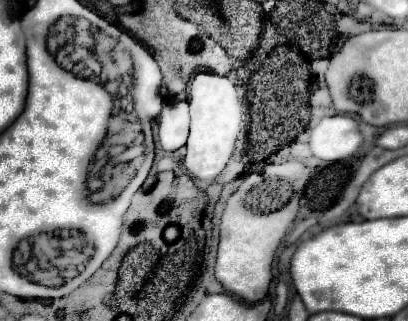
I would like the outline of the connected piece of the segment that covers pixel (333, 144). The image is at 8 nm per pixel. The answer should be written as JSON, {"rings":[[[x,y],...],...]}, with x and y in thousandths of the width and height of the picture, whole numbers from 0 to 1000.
{"rings":[[[811,361],[782,380],[757,449],[777,492],[831,505],[880,474],[890,449],[890,417],[875,374],[855,361]]]}

